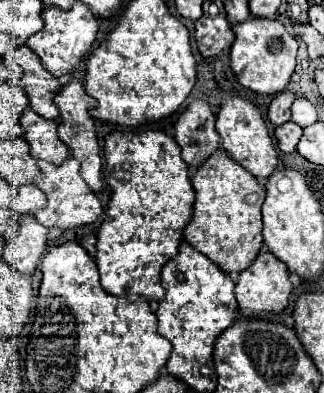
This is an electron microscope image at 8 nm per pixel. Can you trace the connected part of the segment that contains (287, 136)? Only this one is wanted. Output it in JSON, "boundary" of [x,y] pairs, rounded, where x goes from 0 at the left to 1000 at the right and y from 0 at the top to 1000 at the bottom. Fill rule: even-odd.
{"boundary":[[[889,308],[889,313],[864,318],[864,323],[852,323],[846,344],[858,354],[864,384],[870,389],[901,389],[914,379],[926,349],[932,349],[932,323],[914,318],[914,313],[901,313],[901,308]]]}

